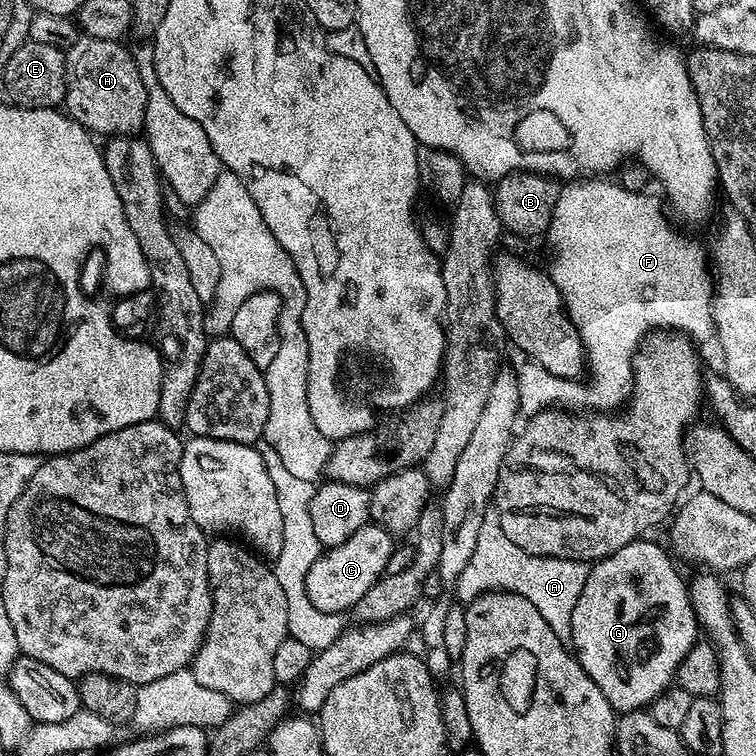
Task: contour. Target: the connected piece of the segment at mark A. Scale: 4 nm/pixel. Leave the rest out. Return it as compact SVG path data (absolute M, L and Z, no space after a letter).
M489 510L484 515L482 530L478 530L478 546L474 546L474 558L466 562L466 568L457 578L454 591L461 605L468 605L484 592L499 590L513 592L526 598L536 607L538 614L546 618L550 630L558 638L568 642L572 639L570 618L574 618L574 606L578 603L578 594L586 586L590 564L586 560L559 560L553 556L535 556L514 546L500 525L500 513Z

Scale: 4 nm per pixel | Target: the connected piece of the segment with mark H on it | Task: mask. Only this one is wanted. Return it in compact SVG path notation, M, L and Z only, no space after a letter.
M80 35L64 53L66 62L66 94L63 107L67 115L78 121L83 128L97 137L111 138L113 136L130 136L139 133L144 126L146 114L146 98L148 91L131 51L124 49L125 45L118 40L103 40Z

